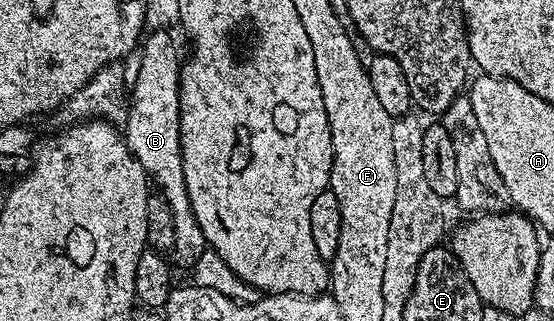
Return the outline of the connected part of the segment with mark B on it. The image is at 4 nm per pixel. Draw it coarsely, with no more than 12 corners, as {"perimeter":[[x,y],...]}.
{"perimeter":[[169,29],[140,48],[122,133],[174,218],[170,256],[208,245],[184,183],[182,54]]}

